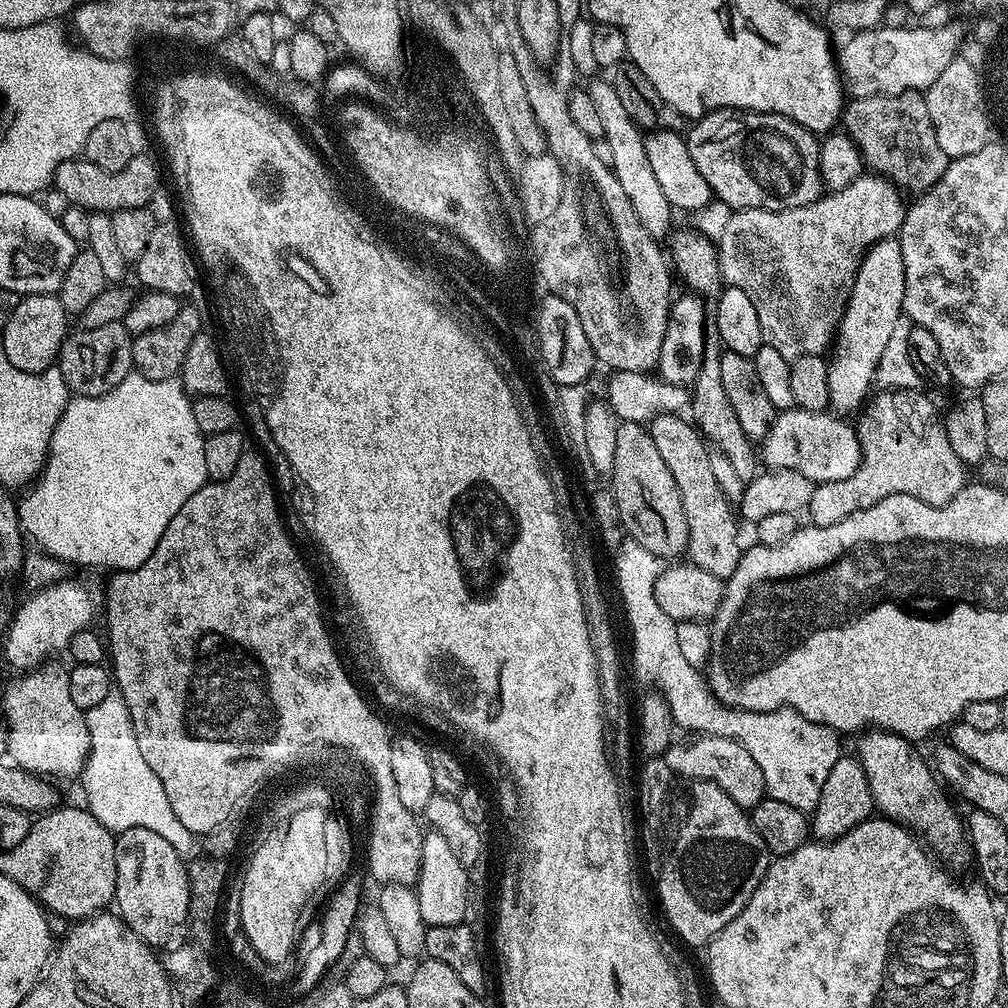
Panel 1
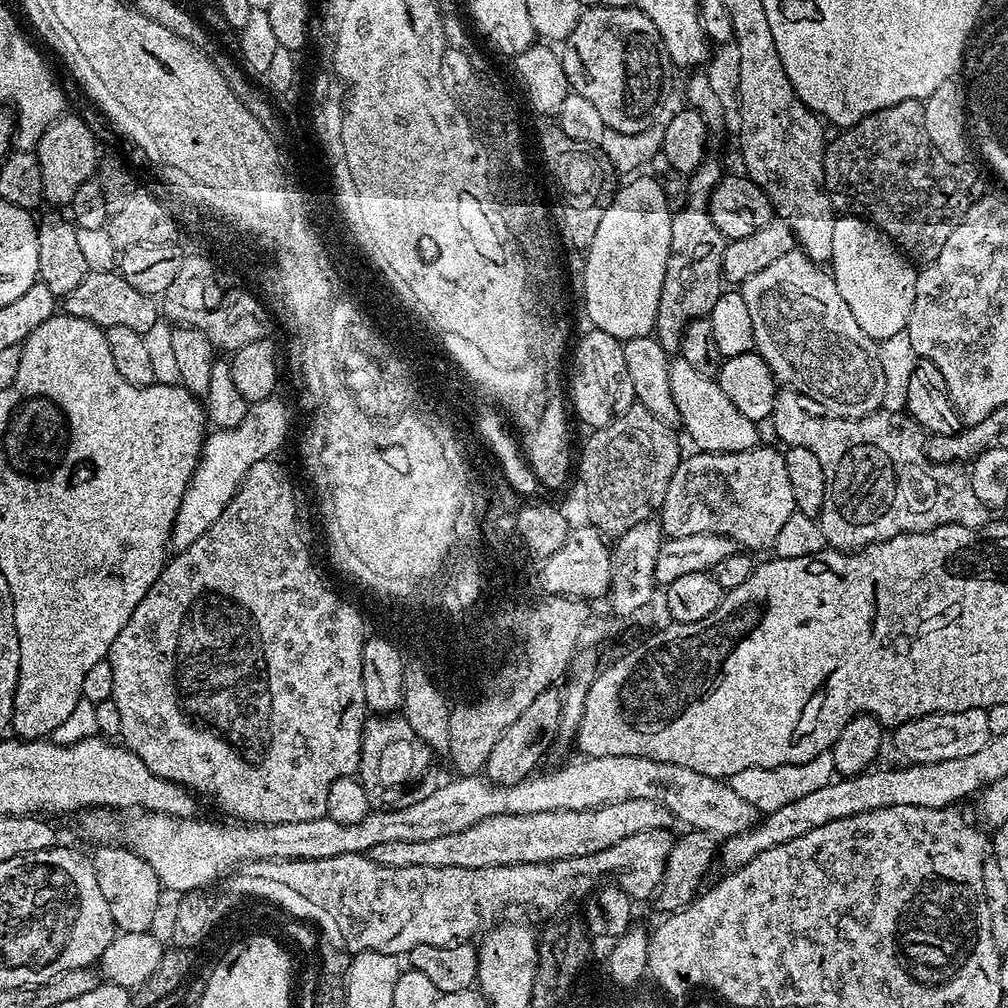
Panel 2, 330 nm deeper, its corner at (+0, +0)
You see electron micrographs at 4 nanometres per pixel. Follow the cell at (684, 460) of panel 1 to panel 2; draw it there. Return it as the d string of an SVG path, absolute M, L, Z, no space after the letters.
M757 446L742 452L693 451L693 456L685 455L670 486L666 490L660 520L669 537L690 534L735 533L735 528L765 528L769 537L775 538L786 526L786 522L796 511L794 486L790 482L790 470L784 461L784 452Z

